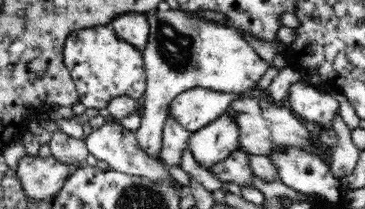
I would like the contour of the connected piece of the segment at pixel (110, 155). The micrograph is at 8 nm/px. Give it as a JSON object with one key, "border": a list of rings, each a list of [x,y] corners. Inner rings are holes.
{"border":[[[106,122],[100,128],[93,129],[84,138],[84,142],[89,150],[89,154],[94,156],[97,161],[105,161],[109,168],[111,167],[130,175],[142,176],[151,181],[161,181],[161,183],[163,181],[175,182],[163,164],[149,157],[141,150],[135,133],[127,130],[121,124]]]}

